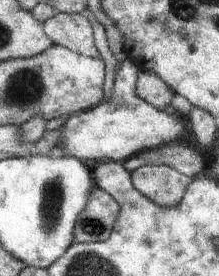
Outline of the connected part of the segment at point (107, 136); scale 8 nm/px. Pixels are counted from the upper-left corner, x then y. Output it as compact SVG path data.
M125 57L123 63L116 68L111 98L104 99L91 109L74 113L67 119L60 127L62 154L87 161L122 162L140 151L157 149L162 145L180 141L188 117L176 111L159 111L141 97L137 97L139 71L139 67L129 57Z

